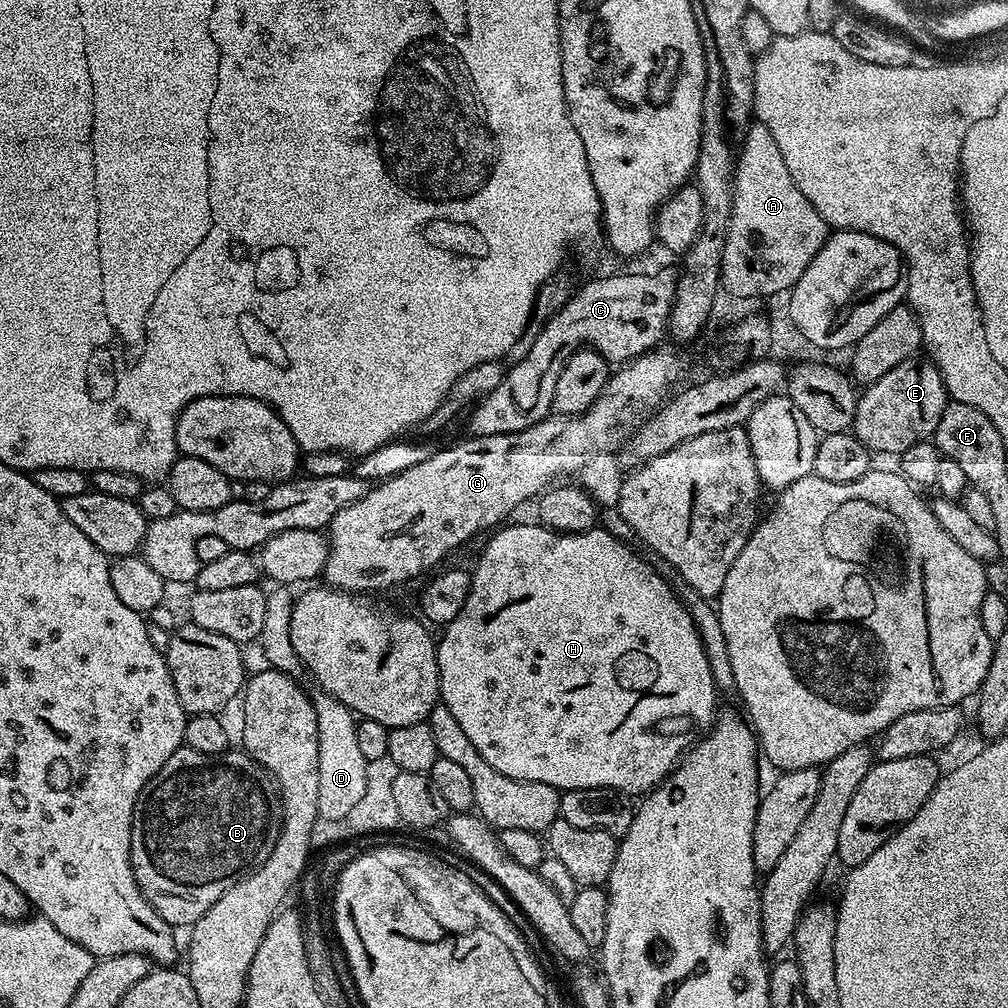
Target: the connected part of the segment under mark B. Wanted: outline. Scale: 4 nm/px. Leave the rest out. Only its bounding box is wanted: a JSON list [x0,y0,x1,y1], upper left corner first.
[132,746,284,926]

